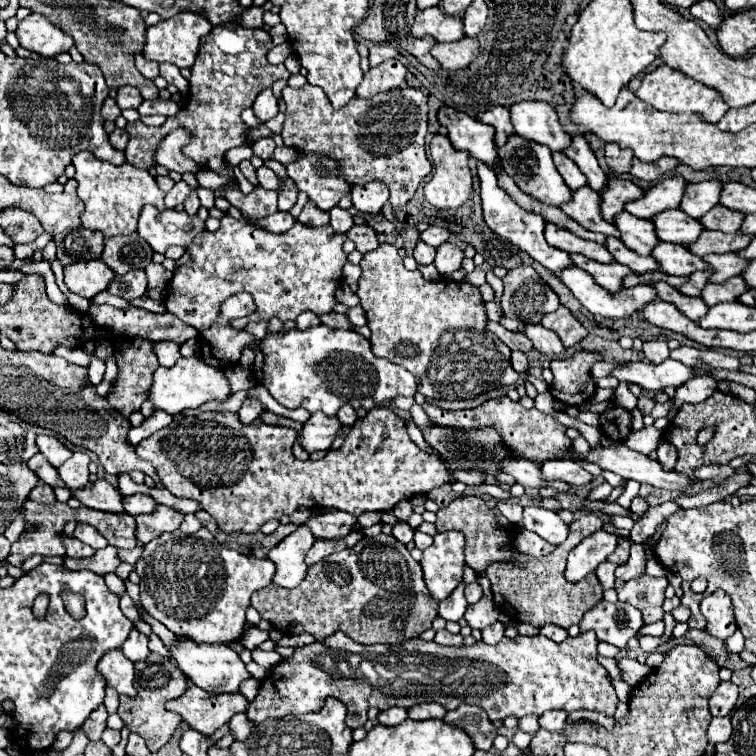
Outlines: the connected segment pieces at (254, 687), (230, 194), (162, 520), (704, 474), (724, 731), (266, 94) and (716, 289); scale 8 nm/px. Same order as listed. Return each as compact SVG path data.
M249 678L241 684L239 692L242 693L249 702L251 702L258 694L260 684L260 681L255 678Z
M228 182L222 186L222 192L226 196L226 200L236 206L242 214L246 214L248 218L266 218L274 212L278 212L276 200L278 194L274 190L264 190L262 186L254 186L254 190L250 194L244 194L238 186L238 182Z
M156 504L152 514L142 514L136 518L136 538L142 544L148 544L150 540L158 538L164 532L174 532L182 524L184 514L166 506L166 504Z
M707 465L694 470L694 477L700 480L728 478L732 474L734 474L734 468L730 468L730 466Z
M712 718L710 726L708 726L708 742L718 744L718 742L726 742L732 734L732 726L730 726L730 718Z
M266 88L266 90L262 90L260 94L258 94L258 98L254 100L254 114L262 120L262 122L266 122L268 118L272 118L272 116L276 116L276 112L278 112L278 100L274 98L274 94L272 94L272 90L270 88Z
M734 276L722 284L708 284L702 292L702 300L706 300L708 306L716 306L720 302L732 302L738 300L738 296L742 296L748 290L746 282L742 276Z

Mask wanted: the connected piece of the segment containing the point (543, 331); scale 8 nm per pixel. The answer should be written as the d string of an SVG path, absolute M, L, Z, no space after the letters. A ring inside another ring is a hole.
M528 324L526 330L524 330L524 334L532 340L534 348L540 354L546 354L550 358L556 358L556 356L560 356L566 350L564 344L560 342L558 334L552 332L552 330L548 330L548 328L544 328L542 324Z

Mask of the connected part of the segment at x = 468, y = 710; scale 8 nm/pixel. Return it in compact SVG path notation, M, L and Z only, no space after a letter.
M460 704L456 710L450 710L444 716L444 722L466 730L468 736L472 738L476 750L492 748L492 740L496 738L496 732L494 732L496 726L488 720L488 716L486 716L486 712L482 712L482 708Z

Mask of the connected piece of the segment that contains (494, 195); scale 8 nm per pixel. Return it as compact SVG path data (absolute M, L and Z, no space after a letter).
M478 162L476 172L478 172L478 178L480 178L480 190L482 190L482 202L484 202L484 220L486 220L486 224L488 224L498 236L510 240L510 242L516 244L520 250L528 252L534 260L538 260L544 268L548 268L548 270L550 270L552 274L556 274L556 276L560 276L560 272L562 272L564 268L574 266L572 258L570 258L566 252L562 252L562 250L558 250L558 248L546 244L546 238L544 238L546 222L544 222L542 216L518 208L518 204L514 204L514 202L510 200L510 196L506 196L506 192L496 184L496 174L494 174L494 170L486 168L486 164Z

